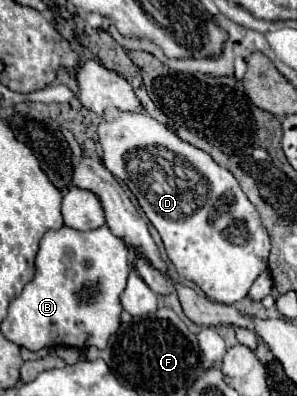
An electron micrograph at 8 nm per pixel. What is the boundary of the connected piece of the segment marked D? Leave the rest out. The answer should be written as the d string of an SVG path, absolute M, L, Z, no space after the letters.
M121 113L113 121L101 121L97 133L103 147L103 165L117 179L125 181L125 185L137 197L147 219L159 231L165 253L175 265L179 277L193 281L211 301L217 303L233 305L247 297L257 275L267 269L269 235L259 221L255 207L241 191L239 181L225 167L217 165L209 153L183 141L171 129L167 129L167 125L159 123L147 113Z

